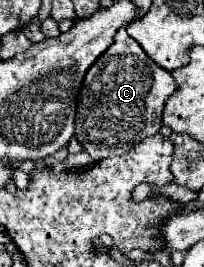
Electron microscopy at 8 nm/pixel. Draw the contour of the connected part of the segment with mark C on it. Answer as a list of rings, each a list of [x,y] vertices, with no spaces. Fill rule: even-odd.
[[[119,29],[115,43],[91,65],[83,79],[77,97],[75,137],[81,143],[103,141],[103,159],[125,155],[137,143],[159,133],[163,125],[163,105],[175,89],[173,75],[157,67],[135,39],[131,39],[125,29]]]

